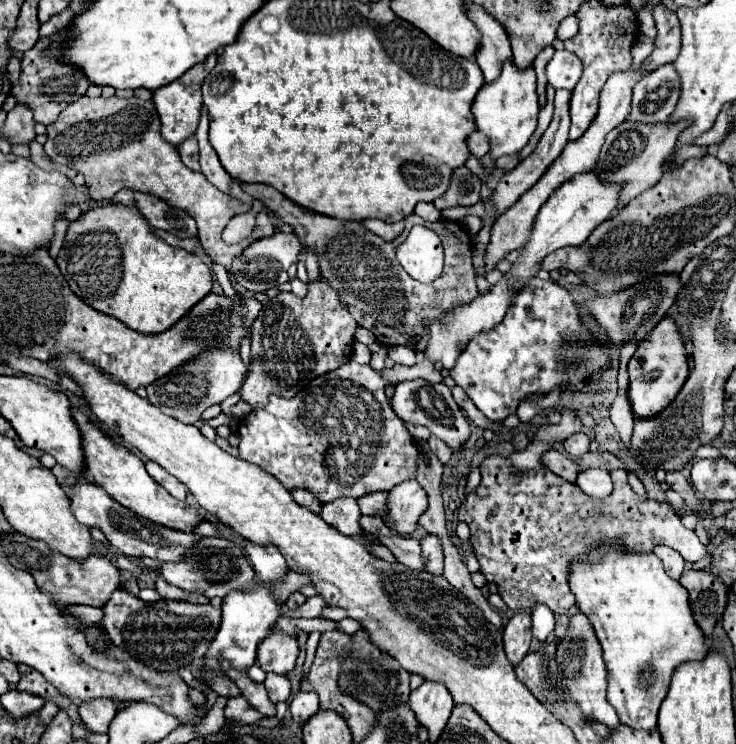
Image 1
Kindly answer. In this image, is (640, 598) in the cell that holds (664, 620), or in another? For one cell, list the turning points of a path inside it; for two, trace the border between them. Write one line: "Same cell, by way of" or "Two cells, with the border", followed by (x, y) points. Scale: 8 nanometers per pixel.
Same cell, by way of (654, 611)

